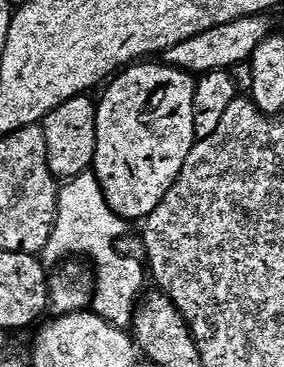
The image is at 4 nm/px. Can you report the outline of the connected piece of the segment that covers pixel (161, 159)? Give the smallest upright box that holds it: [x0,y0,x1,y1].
[94,61,198,220]

